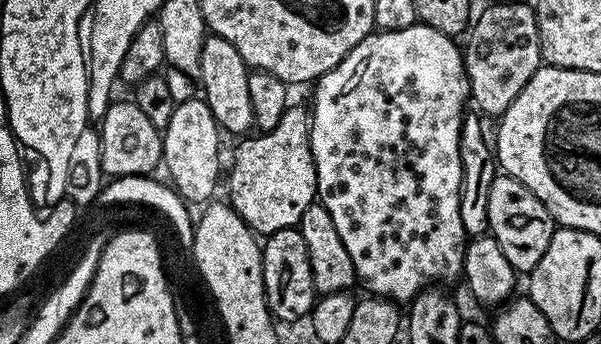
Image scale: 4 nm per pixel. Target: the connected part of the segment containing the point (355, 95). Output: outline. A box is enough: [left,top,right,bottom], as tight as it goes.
[308,22,470,306]

